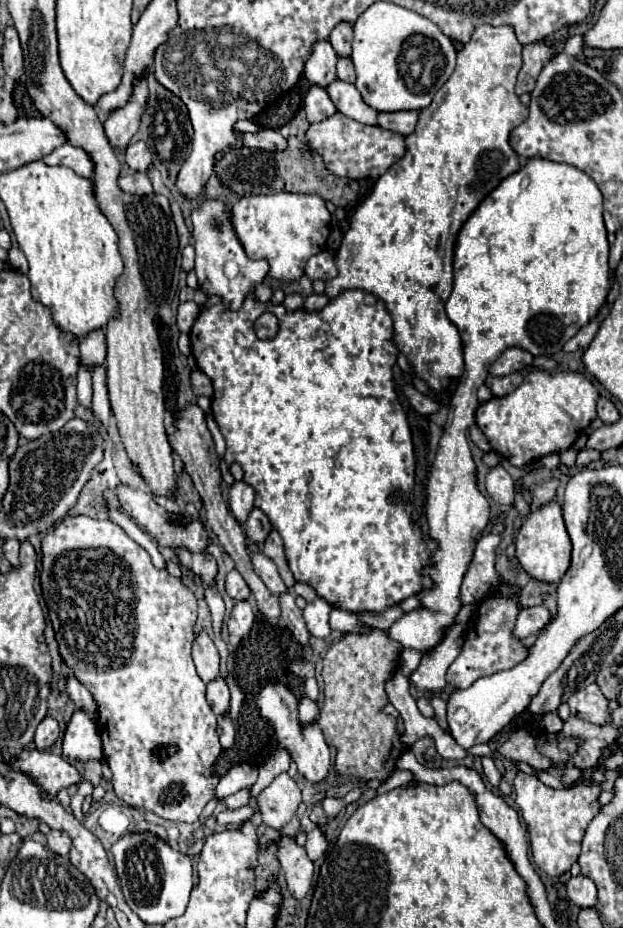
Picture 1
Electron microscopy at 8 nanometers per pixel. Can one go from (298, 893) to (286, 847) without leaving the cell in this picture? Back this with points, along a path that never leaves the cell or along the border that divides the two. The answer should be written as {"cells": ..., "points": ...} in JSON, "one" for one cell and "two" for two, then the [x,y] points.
{"cells":"one","points":[[296,884]]}

